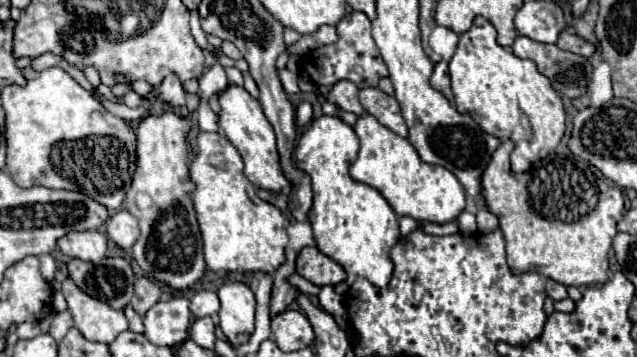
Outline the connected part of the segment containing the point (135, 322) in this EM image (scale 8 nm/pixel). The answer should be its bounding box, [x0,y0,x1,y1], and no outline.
[124,304,144,332]

